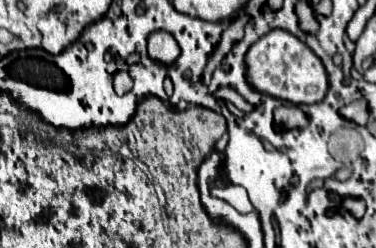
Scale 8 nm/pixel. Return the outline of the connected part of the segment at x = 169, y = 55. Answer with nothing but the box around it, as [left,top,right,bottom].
[147,32,181,66]

